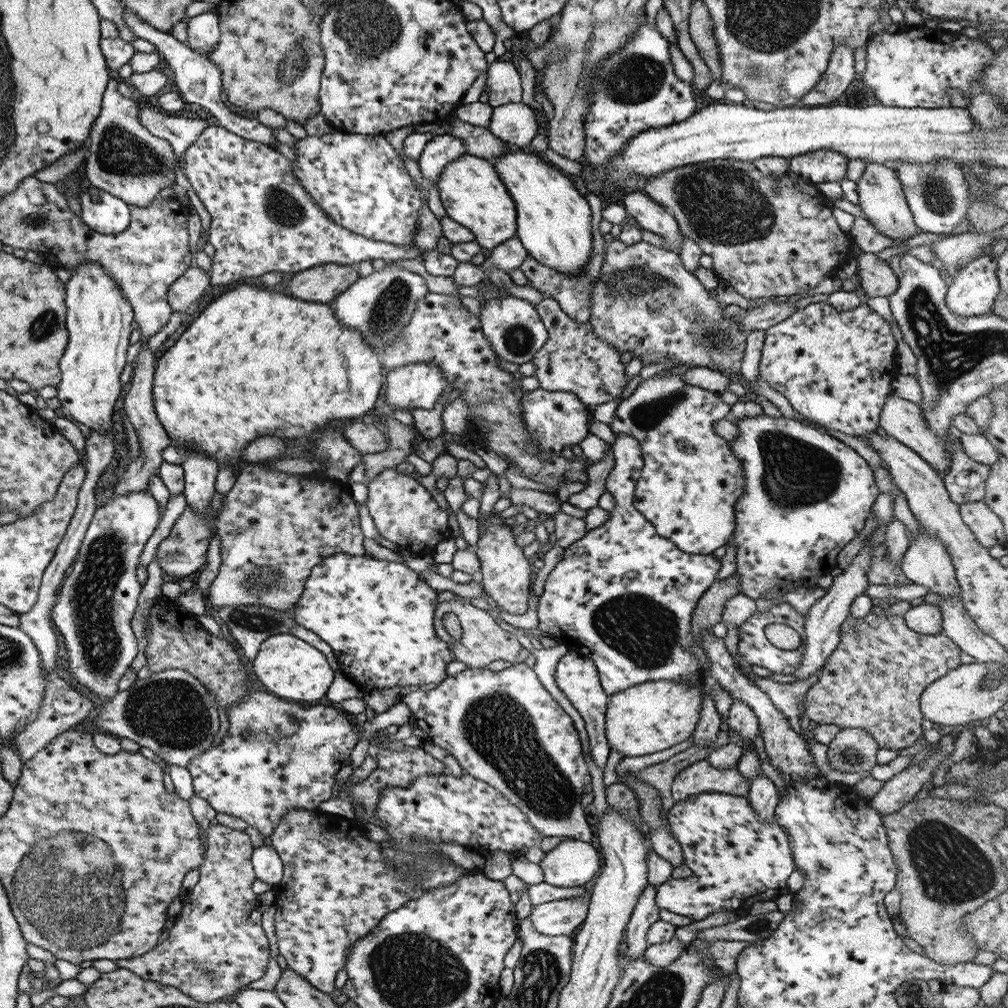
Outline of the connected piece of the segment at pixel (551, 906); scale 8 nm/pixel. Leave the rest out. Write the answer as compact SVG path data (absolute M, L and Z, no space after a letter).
M590 891L584 897L571 897L533 906L527 917L535 932L549 936L568 936L586 917Z

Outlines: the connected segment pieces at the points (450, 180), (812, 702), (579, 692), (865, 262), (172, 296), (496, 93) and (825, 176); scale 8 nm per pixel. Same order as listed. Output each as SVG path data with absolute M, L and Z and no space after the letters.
M467 153L456 159L441 170L435 182L441 204L451 220L469 229L479 247L490 251L516 236L515 203L499 181L491 162Z
M869 610L866 616L856 620L852 618L850 614L847 614L847 619L843 621L839 628L839 645L829 654L829 658L826 664L821 669L821 675L817 678L817 682L814 682L809 686L809 690L804 694L804 710L809 721L813 721L819 725L833 725L841 730L849 728L859 728L859 730L865 730L865 734L871 734L874 738L878 748L887 748L887 750L895 750L899 753L902 748L909 748L922 735L923 728L921 722L923 721L922 711L919 708L919 695L924 691L924 688L931 684L934 680L937 680L940 676L943 676L947 671L953 670L960 665L958 647L949 640L945 635L939 633L934 635L926 635L914 632L905 626L903 623L903 616L889 616L888 614L880 612L879 616L871 615Z
M569 651L561 656L561 659L555 665L554 681L557 688L561 690L565 698L571 703L571 706L577 710L581 719L583 719L589 741L590 757L595 766L602 771L605 762L607 762L607 754L611 754L604 735L605 709L609 696L601 688L595 665L574 651Z
M861 253L855 257L860 289L868 297L889 297L898 287L895 273L885 261L874 254Z
M189 267L169 286L166 299L173 312L185 312L191 302L199 300L210 288L209 272L206 274L198 267Z
M493 60L486 68L484 86L486 86L487 104L492 108L521 101L519 72L512 63Z
M820 149L789 158L790 174L816 186L821 182L840 182L845 179L848 158L827 149Z

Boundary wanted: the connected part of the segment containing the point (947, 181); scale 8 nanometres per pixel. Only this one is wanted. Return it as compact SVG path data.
M948 158L919 165L898 160L892 167L915 226L923 232L953 234L955 226L966 216L969 200L963 169Z

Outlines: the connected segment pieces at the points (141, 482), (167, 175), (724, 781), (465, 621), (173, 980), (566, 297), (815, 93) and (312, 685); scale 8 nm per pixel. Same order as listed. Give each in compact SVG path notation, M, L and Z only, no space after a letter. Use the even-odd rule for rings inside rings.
M141 349L134 361L132 376L130 377L129 390L123 398L122 409L128 416L131 424L135 427L140 451L135 460L132 460L123 472L121 478L114 486L113 496L122 496L130 492L144 490L147 487L147 478L157 470L161 464L161 450L170 445L170 440L166 435L165 429L157 420L156 412L153 410L152 382L155 359L154 351Z
M108 79L107 86L105 87L104 93L102 94L99 115L93 122L93 125L90 129L90 134L88 135L87 152L89 152L89 156L85 158L85 178L87 178L87 181L89 181L91 186L98 188L99 190L104 190L111 196L116 196L119 200L122 200L128 206L131 204L132 206L143 208L144 206L149 206L154 198L158 198L159 190L172 186L173 183L175 183L175 174L173 174L173 171L175 170L175 153L173 150L171 150L171 146L167 140L162 141L159 138L152 136L143 126L141 126L141 124L139 124L139 119L137 119L137 112L139 112L138 103L136 101L132 102L130 98L122 97L117 91L117 83L115 80Z
M703 759L692 762L689 766L678 771L670 784L670 795L673 803L681 802L688 796L693 796L698 792L715 791L741 797L746 796L749 785L749 778L745 778L742 774L739 774L736 767L721 770L719 768L714 768L706 761L706 759Z
M455 596L454 600L439 603L437 608L435 608L435 614L433 614L433 629L435 629L435 636L437 638L445 640L445 643L451 641L453 660L465 664L468 668L483 668L496 660L502 660L511 663L511 665L520 664L525 661L529 654L517 642L514 632L509 633L501 630L494 622L494 618L491 618L487 611L481 611L479 608L471 606L467 598ZM447 613L452 613L459 621L462 631L461 639L459 640L451 640L441 624L443 615Z
M221 824L209 825L206 829L206 848L204 850L205 856L203 856L203 862L199 866L199 875L197 883L190 888L186 893L180 894L180 900L182 901L182 907L177 915L173 925L168 932L164 932L164 935L160 941L160 944L156 944L151 950L145 952L144 955L132 956L131 958L122 958L114 961L116 966L124 968L133 972L133 974L141 977L143 980L152 980L153 982L164 984L165 986L171 986L179 990L188 996L191 1000L201 1003L210 1003L211 1001L226 1000L231 995L235 995L239 990L247 986L251 981L255 981L263 976L265 969L267 968L267 962L269 962L269 944L267 943L267 937L261 929L261 912L259 910L258 902L256 901L256 895L251 891L250 884L254 880L254 872L251 865L252 846L249 837L244 832L233 830L232 828L223 826Z
M588 193L585 198L591 208L592 219L590 220L590 227L591 233L593 233L593 246L591 246L591 254L587 259L588 263L582 270L582 274L573 276L573 278L567 278L565 274L561 274L561 272L557 272L557 270L553 270L553 268L547 268L547 266L543 266L543 264L539 264L529 255L527 255L523 259L523 262L521 262L521 264L518 266L518 269L524 276L524 280L529 284L529 286L531 286L531 288L534 288L537 290L537 292L542 293L544 297L555 300L555 302L557 302L559 305L559 308L577 324L588 322L588 302L590 301L590 291L593 284L593 279L596 279L596 276L598 275L600 264L602 263L606 248L602 235L599 234L599 222L602 220L601 211L604 206L603 198L595 195L594 193Z
M845 43L836 44L829 55L826 69L820 73L817 84L812 86L795 106L799 108L825 106L839 98L855 78L852 53Z
M277 634L266 638L251 664L255 678L273 694L287 701L313 703L323 698L332 683L335 671L331 670L325 656L303 642L303 640L287 634Z

